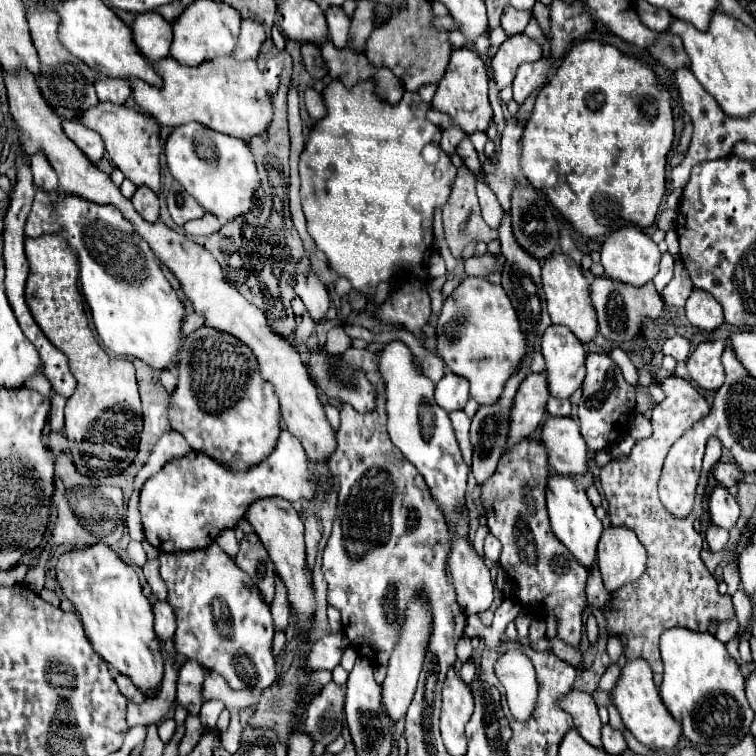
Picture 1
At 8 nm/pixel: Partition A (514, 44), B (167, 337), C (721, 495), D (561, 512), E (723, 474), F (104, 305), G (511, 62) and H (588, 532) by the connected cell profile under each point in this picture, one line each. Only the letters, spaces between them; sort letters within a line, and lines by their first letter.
A G
B F
C
D H
E

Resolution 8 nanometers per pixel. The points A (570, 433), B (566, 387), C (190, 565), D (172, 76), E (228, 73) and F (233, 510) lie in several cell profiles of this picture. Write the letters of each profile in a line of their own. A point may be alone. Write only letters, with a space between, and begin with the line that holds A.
A
B
C
D E
F

